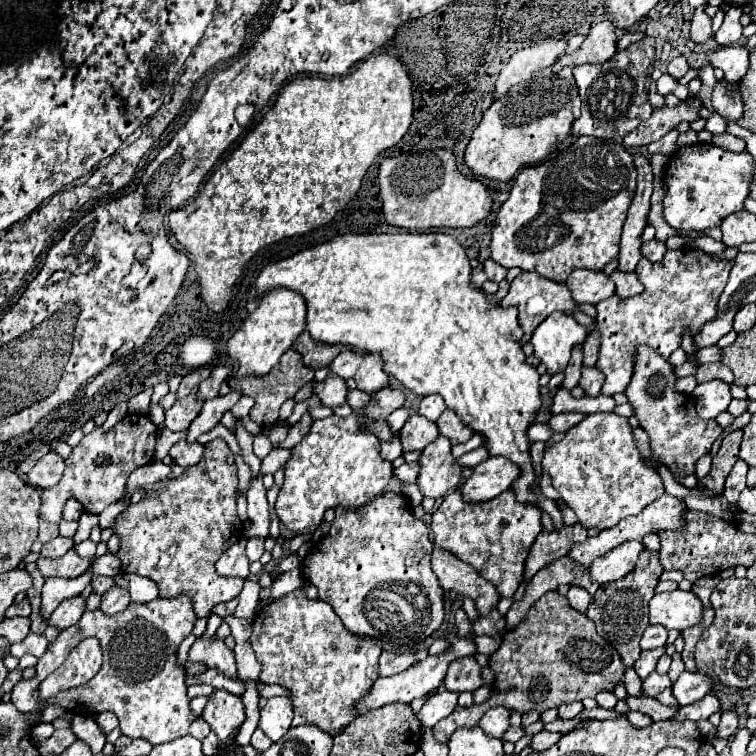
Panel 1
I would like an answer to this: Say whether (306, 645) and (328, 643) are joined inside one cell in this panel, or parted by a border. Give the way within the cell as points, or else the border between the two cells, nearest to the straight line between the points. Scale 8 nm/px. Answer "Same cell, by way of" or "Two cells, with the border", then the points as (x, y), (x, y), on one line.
Same cell, by way of (315, 639)

